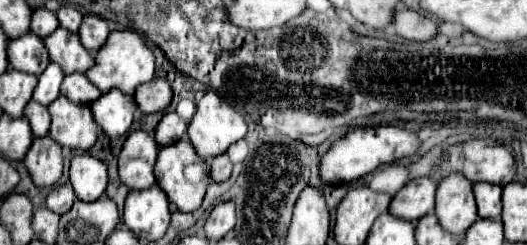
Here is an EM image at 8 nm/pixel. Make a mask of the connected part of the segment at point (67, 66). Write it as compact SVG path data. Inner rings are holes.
M63 27L53 31L53 35L45 39L45 47L49 51L49 59L57 63L65 75L75 71L85 73L95 63L93 55L79 41L79 35L65 31Z

